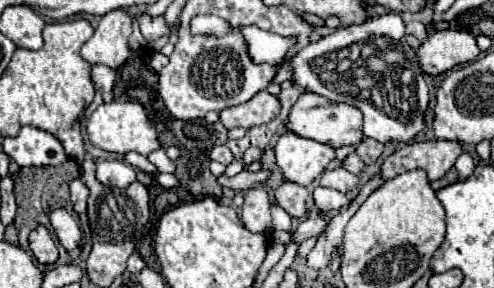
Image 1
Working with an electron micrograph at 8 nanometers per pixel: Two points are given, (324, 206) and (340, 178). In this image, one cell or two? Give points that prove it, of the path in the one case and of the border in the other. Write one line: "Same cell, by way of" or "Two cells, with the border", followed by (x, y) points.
Two cells, with the border (320, 186), (326, 188), (333, 188), (334, 190), (338, 190), (338, 192), (343, 192), (344, 194), (346, 194)

